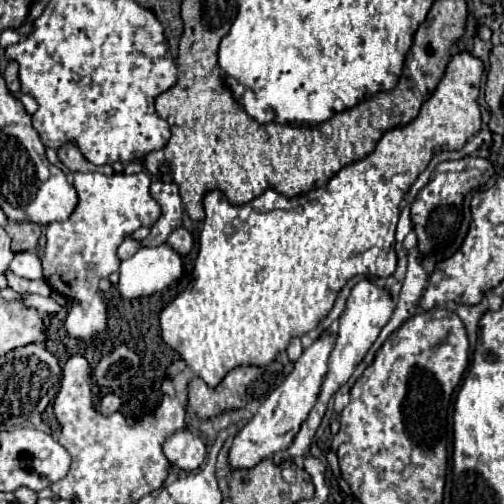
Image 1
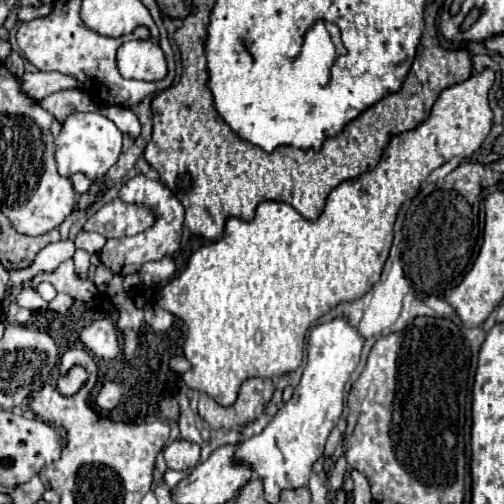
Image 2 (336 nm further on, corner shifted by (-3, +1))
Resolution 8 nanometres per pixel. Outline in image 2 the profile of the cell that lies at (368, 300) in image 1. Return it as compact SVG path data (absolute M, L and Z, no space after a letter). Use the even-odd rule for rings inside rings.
M333 319L327 321L323 325L315 325L309 333L309 341L307 341L307 367L303 371L301 383L297 385L291 401L287 401L277 415L273 417L273 421L261 431L261 435L253 435L249 439L241 439L237 443L235 449L235 461L247 465L249 469L253 469L259 479L263 481L265 487L265 499L269 503L277 503L281 491L285 489L299 489L299 487L307 487L309 483L309 475L311 475L311 467L313 463L323 455L323 447L325 441L329 437L329 433L333 431L333 427L337 425L341 411L343 411L343 389L345 383L349 379L349 375L353 373L353 369L359 363L359 355L363 349L363 337L359 335L359 331L355 327L349 325L347 319Z

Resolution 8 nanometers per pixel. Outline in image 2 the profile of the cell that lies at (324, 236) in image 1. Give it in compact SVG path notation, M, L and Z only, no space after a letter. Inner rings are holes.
M485 69L483 73L471 75L463 83L447 87L421 127L395 135L389 141L373 171L363 173L357 179L343 181L331 191L317 221L303 219L287 203L263 201L257 207L253 221L231 217L225 225L223 239L203 245L191 255L185 271L177 279L169 281L157 299L161 309L167 309L183 319L189 329L183 353L189 359L191 369L182 375L188 387L209 395L219 405L227 407L235 403L239 387L245 379L275 379L293 373L301 365L307 329L329 309L363 297L379 281L393 241L393 223L405 199L417 193L419 185L433 169L453 157L471 157L479 151L493 125L493 111L487 101L493 79L495 73Z

